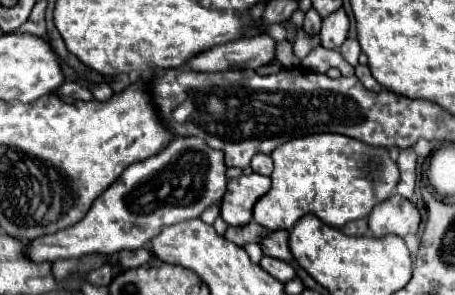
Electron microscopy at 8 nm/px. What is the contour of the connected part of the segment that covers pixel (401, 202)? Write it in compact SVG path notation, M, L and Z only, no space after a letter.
M392 195L384 203L378 203L368 217L368 227L374 237L386 235L404 237L408 233L416 233L418 225L420 225L418 209L414 209L412 203L400 195Z

